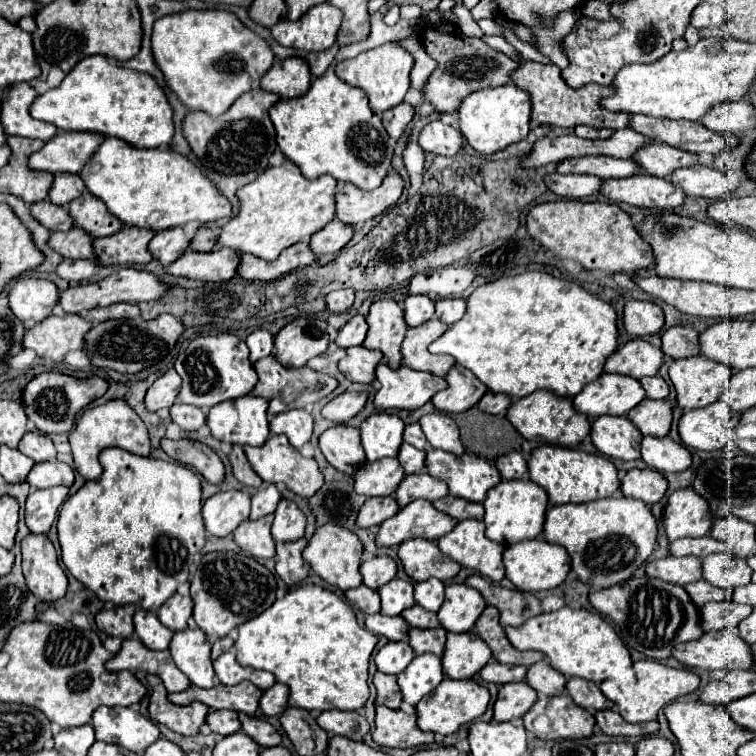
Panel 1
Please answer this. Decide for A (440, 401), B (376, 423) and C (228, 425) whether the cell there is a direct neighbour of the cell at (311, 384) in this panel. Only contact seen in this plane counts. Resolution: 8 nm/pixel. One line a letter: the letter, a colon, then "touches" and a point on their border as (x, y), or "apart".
A: apart
B: apart
C: touches (265, 399)

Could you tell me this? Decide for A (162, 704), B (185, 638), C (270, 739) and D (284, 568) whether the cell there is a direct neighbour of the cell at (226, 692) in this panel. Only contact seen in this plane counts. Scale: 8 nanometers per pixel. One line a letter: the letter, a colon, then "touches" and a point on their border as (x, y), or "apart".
A: touches (188, 703)
B: touches (203, 687)
C: touches (247, 714)
D: apart

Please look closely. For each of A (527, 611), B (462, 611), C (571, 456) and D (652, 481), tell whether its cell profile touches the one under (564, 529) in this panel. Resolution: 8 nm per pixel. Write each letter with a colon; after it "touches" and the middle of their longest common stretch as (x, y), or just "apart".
A: apart
B: apart
C: touches (582, 502)
D: touches (636, 498)

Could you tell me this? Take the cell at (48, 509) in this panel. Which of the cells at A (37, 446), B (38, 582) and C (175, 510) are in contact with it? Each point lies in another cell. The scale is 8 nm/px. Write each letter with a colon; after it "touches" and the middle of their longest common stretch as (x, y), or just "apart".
A: apart
B: touches (38, 534)
C: touches (60, 507)

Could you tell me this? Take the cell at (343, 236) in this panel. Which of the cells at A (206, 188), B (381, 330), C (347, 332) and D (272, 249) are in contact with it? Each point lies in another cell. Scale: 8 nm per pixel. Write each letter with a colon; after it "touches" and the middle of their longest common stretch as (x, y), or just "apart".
A: apart
B: apart
C: apart
D: touches (321, 228)

